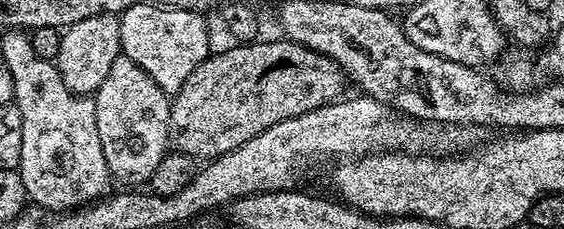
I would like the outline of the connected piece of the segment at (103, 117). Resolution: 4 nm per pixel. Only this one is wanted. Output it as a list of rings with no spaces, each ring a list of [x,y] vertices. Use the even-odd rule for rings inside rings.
[[[118,54],[104,77],[104,85],[94,92],[96,129],[100,133],[100,145],[104,149],[104,161],[111,176],[122,185],[149,184],[156,165],[167,155],[170,134],[171,96],[167,95],[136,61]],[[167,143],[167,146],[166,146]]]

